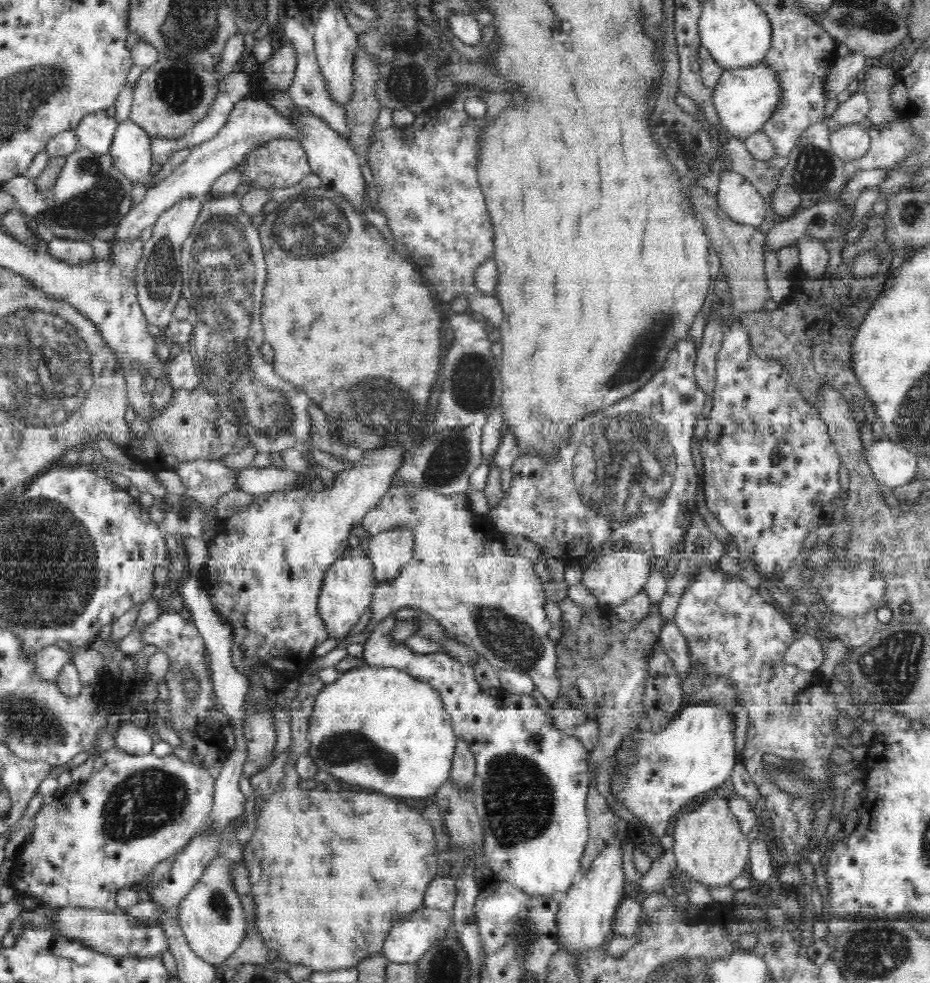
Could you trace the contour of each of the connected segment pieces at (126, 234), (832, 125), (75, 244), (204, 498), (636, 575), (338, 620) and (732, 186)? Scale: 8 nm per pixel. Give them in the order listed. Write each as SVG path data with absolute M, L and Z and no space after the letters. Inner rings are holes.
M248 95L239 100L234 105L226 124L216 136L194 145L183 164L180 164L155 187L147 189L144 199L133 206L117 224L112 240L119 240L119 242L136 240L144 228L153 227L159 216L175 202L186 197L205 196L211 190L214 181L228 170L240 165L251 150L277 138L296 139L299 142L301 132L298 128L293 128L287 118L279 116L275 104L267 101L266 98L256 99Z
M853 93L845 101L837 106L836 110L827 118L828 131L835 131L838 127L847 124L860 123L868 116L870 110L870 101L866 93Z
M55 236L49 242L46 252L51 257L70 265L84 264L84 262L94 262L94 260L97 260L94 256L92 245L76 239Z
M221 459L184 462L174 471L177 472L187 488L186 498L194 498L204 509L208 524L200 537L208 546L210 542L213 542L217 522L217 519L214 519L209 512L215 508L220 497L238 490L236 478L238 478L239 471L228 468Z
M634 546L608 547L583 571L581 582L592 596L596 596L600 606L616 607L645 588L650 572L651 562L641 549Z
M347 548L342 558L336 560L326 571L322 592L318 596L318 614L321 614L322 621L325 622L329 638L341 641L344 637L348 637L352 627L371 605L379 582L375 578L374 563L366 553L362 548Z
M724 169L720 174L716 199L721 211L734 222L760 228L769 224L766 212L770 209L761 192L736 171Z

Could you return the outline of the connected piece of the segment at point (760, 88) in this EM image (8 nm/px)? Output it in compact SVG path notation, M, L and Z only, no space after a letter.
M764 60L757 65L725 70L717 86L714 86L712 103L730 136L750 136L760 131L762 125L765 125L770 116L777 113L778 106L781 106L782 88L778 73L766 65Z

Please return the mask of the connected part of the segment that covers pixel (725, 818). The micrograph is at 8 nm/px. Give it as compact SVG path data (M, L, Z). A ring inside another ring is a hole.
M721 793L682 814L682 818L676 820L672 836L679 879L692 879L706 887L728 886L747 873L750 842L731 813L729 801Z

